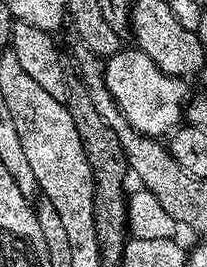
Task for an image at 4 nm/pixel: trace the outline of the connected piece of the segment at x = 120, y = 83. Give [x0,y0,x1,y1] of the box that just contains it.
[104,46,188,138]

